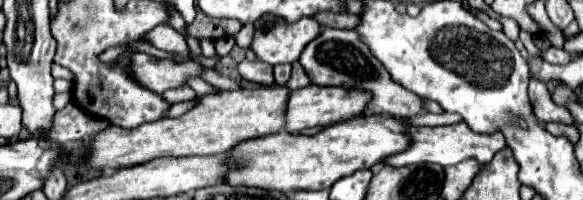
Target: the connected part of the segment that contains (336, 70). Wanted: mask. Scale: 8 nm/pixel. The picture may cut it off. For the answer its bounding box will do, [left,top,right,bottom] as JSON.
[300,28,422,116]

